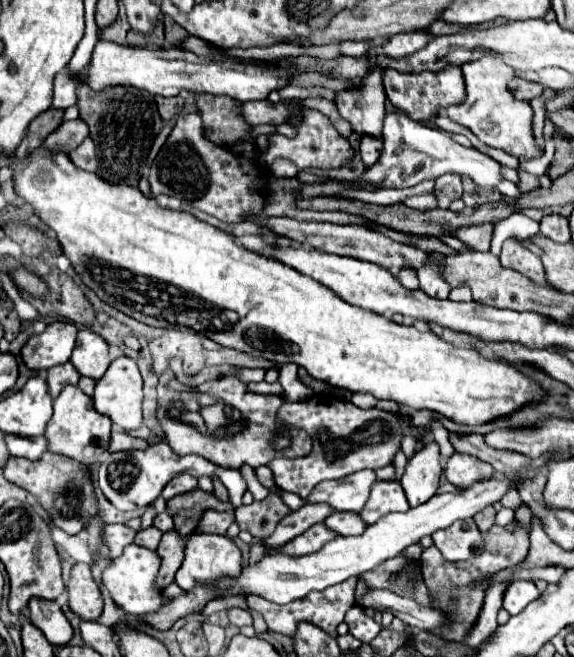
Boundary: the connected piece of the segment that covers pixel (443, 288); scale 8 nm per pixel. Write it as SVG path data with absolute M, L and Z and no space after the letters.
M430 253L430 259L426 259L426 263L418 269L420 289L424 293L428 293L430 297L448 299L450 285L446 285L446 279L442 277L444 259L446 259L446 255L442 255L442 253Z

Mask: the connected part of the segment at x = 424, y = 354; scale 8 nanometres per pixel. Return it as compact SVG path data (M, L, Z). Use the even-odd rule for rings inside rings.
M42 145L36 147L34 151L28 151L26 157L18 157L18 153L14 151L14 155L10 155L10 163L6 163L12 169L12 179L14 179L14 189L16 195L20 195L26 203L30 203L40 221L46 223L58 237L58 243L62 247L62 253L70 259L74 271L82 277L84 285L90 287L104 303L116 307L118 311L122 311L124 315L146 323L150 327L164 327L164 329L192 329L198 335L204 335L212 341L216 341L222 347L230 347L242 353L248 353L252 357L258 359L268 359L272 363L296 363L300 367L304 367L314 379L324 381L332 387L340 387L340 389L348 389L352 393L372 393L376 399L392 399L398 405L406 405L410 409L430 409L436 411L438 415L444 415L448 419L454 419L456 423L466 423L466 425L482 425L486 421L492 421L500 415L510 415L512 411L516 411L518 407L522 407L528 401L540 399L544 395L544 391L532 381L528 379L524 373L520 373L514 365L502 363L500 359L488 359L484 357L478 349L474 347L458 347L458 345L450 345L444 339L440 339L438 335L434 335L432 331L418 331L416 327L408 327L408 325L398 325L390 319L386 319L384 315L378 315L374 311L366 311L362 307L354 307L342 299L338 299L338 295L334 295L334 291L330 291L328 287L320 287L318 283L314 283L314 279L294 271L292 267L286 267L284 263L278 263L278 259L270 259L266 255L260 255L256 251L246 249L244 245L238 245L238 241L234 239L232 233L226 233L206 221L200 221L198 217L186 213L186 211L174 211L174 209L166 209L160 207L156 203L154 197L146 197L138 187L130 187L130 185L120 185L120 183L106 183L106 179L102 179L96 173L88 173L88 171L80 171L80 167L74 167L74 163L70 163L68 153L58 151L46 151Z

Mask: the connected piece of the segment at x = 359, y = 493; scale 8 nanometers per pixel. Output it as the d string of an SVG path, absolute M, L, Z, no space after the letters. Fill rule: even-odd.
M356 471L354 475L346 475L346 479L336 479L336 481L330 481L330 483L320 483L308 495L306 503L328 503L336 511L356 511L358 513L366 505L366 499L370 497L370 487L374 485L374 481L376 481L376 473L374 471Z

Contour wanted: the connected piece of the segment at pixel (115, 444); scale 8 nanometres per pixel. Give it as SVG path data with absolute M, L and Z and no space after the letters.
M112 431L110 451L130 451L130 449L146 449L150 443L146 439L132 437L126 431Z

